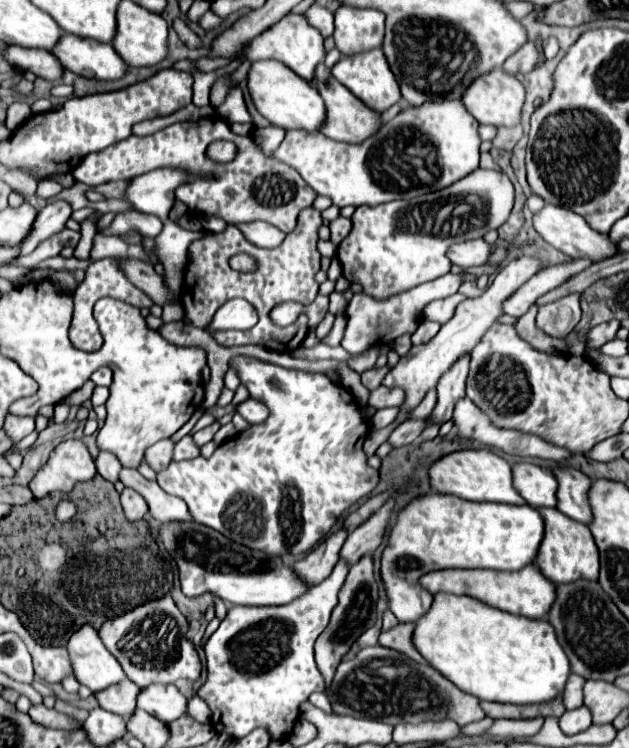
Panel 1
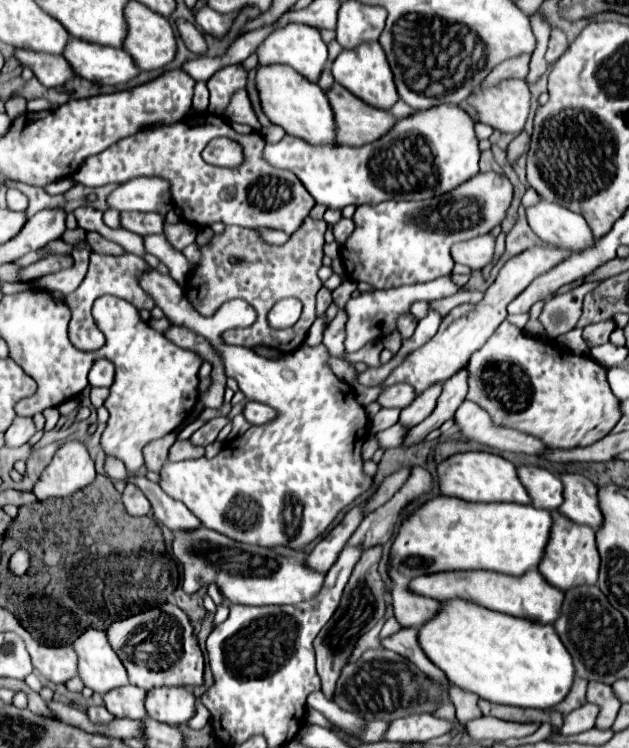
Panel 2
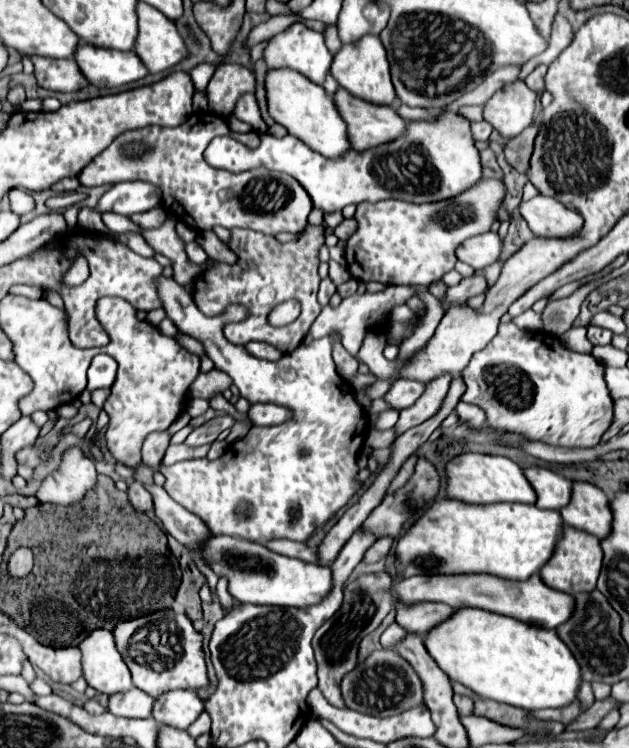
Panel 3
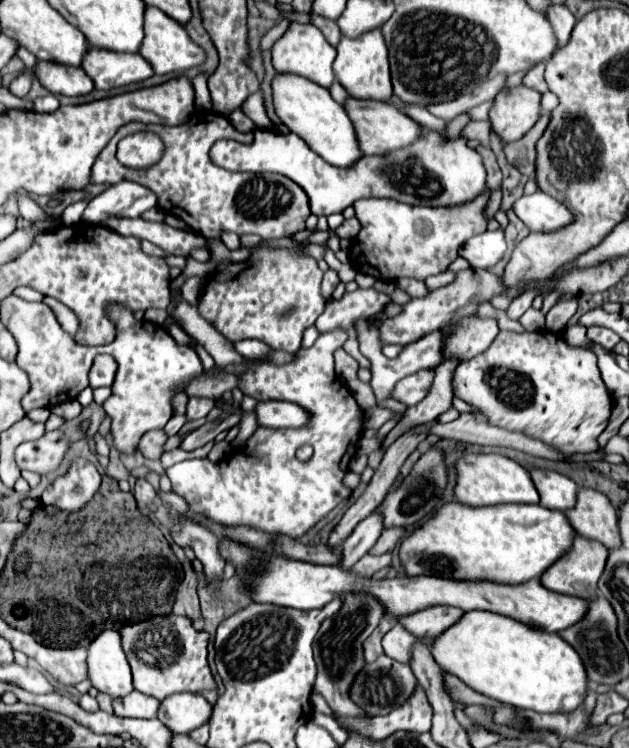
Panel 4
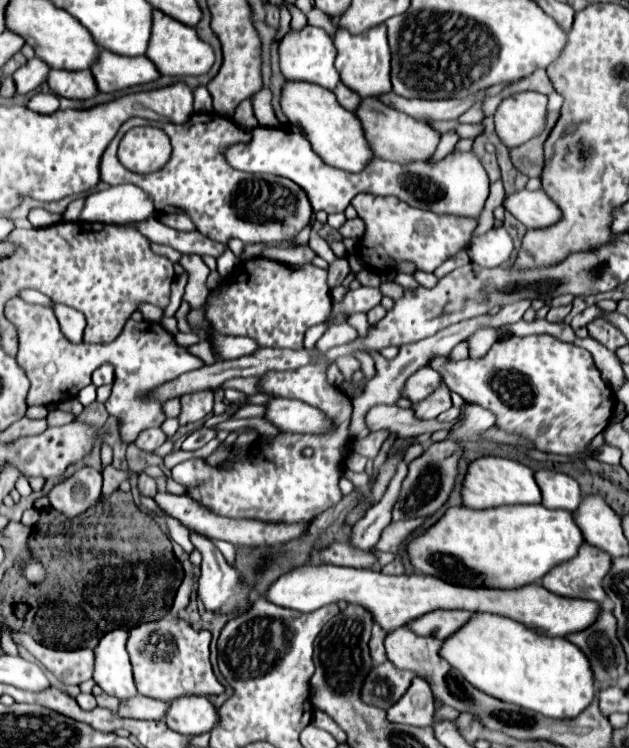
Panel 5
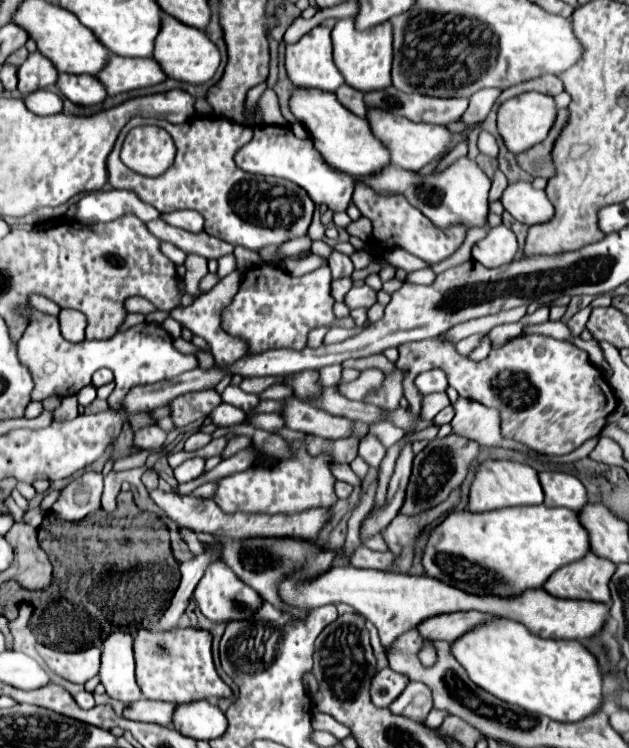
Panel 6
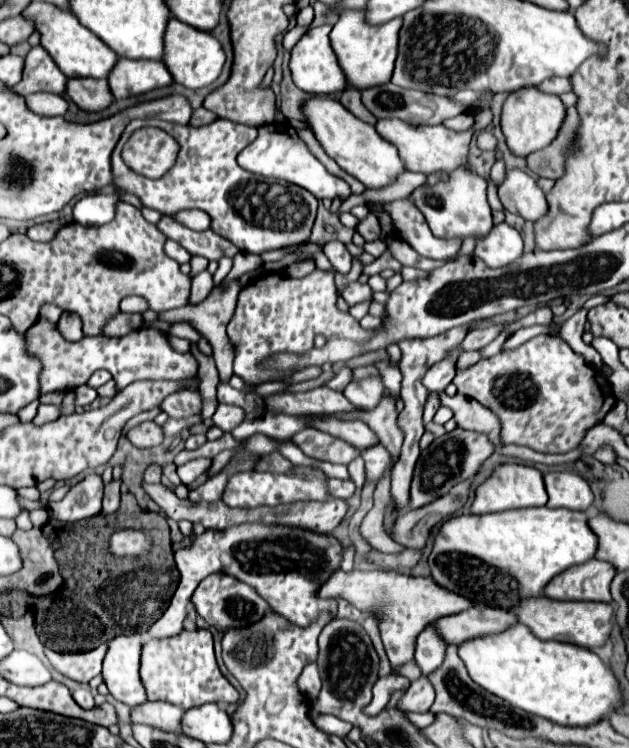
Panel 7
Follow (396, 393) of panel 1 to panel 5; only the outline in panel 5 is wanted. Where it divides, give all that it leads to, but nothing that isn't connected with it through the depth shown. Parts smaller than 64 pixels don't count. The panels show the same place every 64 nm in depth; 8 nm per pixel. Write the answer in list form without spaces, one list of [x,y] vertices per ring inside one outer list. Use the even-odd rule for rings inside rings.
[[[420,368],[408,378],[408,384],[404,386],[404,396],[412,402],[420,402],[430,396],[440,384],[442,376],[438,372],[432,372],[432,368]]]

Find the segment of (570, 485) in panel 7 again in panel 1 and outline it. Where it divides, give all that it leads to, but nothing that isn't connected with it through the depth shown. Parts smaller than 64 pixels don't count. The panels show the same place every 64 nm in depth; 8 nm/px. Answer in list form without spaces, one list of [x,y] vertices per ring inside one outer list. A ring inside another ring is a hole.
[[[520,462],[512,466],[514,484],[520,488],[520,494],[532,508],[554,508],[558,482],[550,470],[544,470],[536,464]]]

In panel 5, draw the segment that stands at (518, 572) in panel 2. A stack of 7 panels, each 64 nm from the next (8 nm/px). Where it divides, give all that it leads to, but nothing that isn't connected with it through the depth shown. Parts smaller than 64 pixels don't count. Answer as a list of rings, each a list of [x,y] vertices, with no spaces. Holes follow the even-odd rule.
[[[542,504],[500,506],[492,510],[470,510],[466,506],[458,506],[448,508],[446,514],[434,526],[430,526],[426,534],[412,540],[408,552],[414,568],[422,574],[430,574],[468,588],[514,590],[540,582],[552,568],[572,560],[582,544],[584,536],[572,518],[572,512],[568,510],[548,510]],[[450,610],[430,612],[428,616],[420,616],[420,620],[414,620],[410,628],[418,636],[434,636],[446,640],[448,636],[458,632],[472,616],[474,612],[450,612]]]

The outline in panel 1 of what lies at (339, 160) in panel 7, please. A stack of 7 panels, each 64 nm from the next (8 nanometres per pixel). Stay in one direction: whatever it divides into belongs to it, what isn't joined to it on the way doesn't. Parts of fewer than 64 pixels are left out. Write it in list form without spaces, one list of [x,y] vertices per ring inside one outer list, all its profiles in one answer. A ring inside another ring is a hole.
[[[260,60],[254,62],[248,72],[248,88],[258,112],[270,120],[274,126],[284,130],[306,130],[306,132],[320,132],[326,124],[326,106],[318,90],[302,80],[296,72],[276,60]]]

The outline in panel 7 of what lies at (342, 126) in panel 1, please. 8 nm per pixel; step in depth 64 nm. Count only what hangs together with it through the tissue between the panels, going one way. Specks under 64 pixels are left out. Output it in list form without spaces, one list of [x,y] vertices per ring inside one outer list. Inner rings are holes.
[[[488,109],[478,112],[474,119],[474,126],[468,132],[454,132],[444,126],[412,126],[412,124],[404,124],[402,120],[378,120],[376,130],[380,132],[382,138],[386,138],[388,142],[392,142],[398,148],[400,158],[404,158],[404,162],[406,162],[406,170],[422,172],[426,176],[438,172],[440,180],[446,180],[458,168],[472,168],[470,158],[468,158],[470,156],[470,138],[475,131],[485,129],[491,124],[493,114]]]

